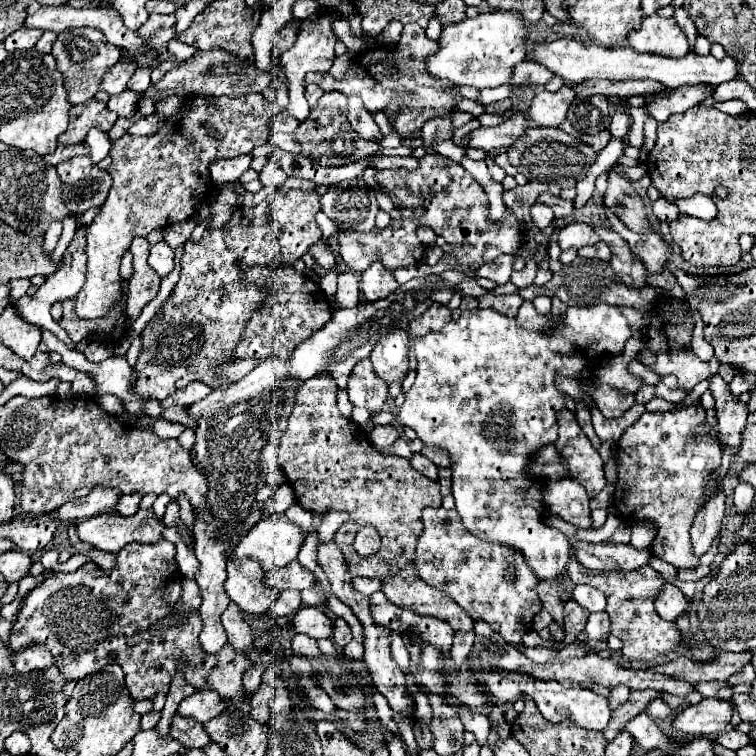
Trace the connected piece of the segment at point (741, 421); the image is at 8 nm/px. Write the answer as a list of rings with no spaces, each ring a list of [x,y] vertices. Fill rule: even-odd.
[[[713,374],[709,378],[709,390],[715,400],[715,412],[717,412],[717,426],[719,436],[727,446],[739,446],[741,444],[741,430],[747,424],[747,404],[739,402],[731,390],[729,384],[719,376]]]

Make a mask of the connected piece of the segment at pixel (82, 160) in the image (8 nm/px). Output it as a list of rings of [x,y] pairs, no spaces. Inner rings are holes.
[[[75,156],[57,164],[57,174],[63,182],[63,202],[77,216],[101,206],[111,188],[109,174],[87,156]]]

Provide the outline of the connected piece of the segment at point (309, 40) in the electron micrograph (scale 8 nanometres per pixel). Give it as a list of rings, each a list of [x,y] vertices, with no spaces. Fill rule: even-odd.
[[[321,8],[317,10],[313,16],[309,16],[305,20],[301,21],[300,31],[297,37],[297,42],[293,48],[285,50],[283,52],[283,70],[285,70],[285,76],[287,76],[287,88],[289,88],[289,106],[287,106],[287,112],[297,118],[297,120],[305,120],[307,114],[309,114],[309,104],[305,100],[305,74],[307,72],[329,72],[329,68],[333,66],[333,60],[335,60],[335,36],[331,32],[331,22],[339,18],[339,14],[335,10],[329,10],[329,8]]]

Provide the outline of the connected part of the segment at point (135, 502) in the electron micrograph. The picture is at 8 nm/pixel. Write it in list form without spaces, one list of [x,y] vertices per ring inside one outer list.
[[[139,494],[121,496],[121,498],[119,498],[119,504],[117,504],[117,512],[119,512],[121,516],[133,516],[133,514],[137,512],[137,508],[139,508],[141,498],[143,498],[143,496],[139,496]]]

